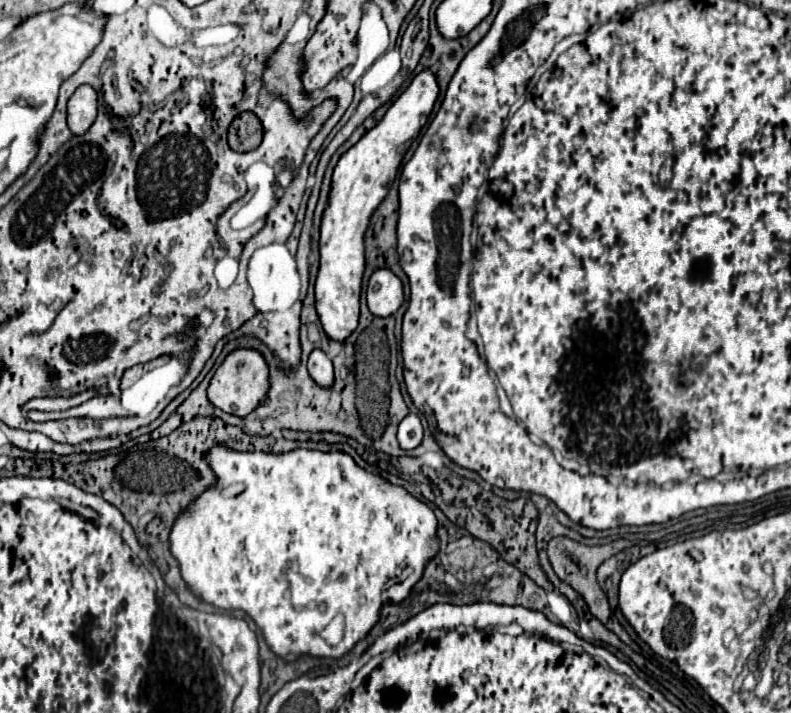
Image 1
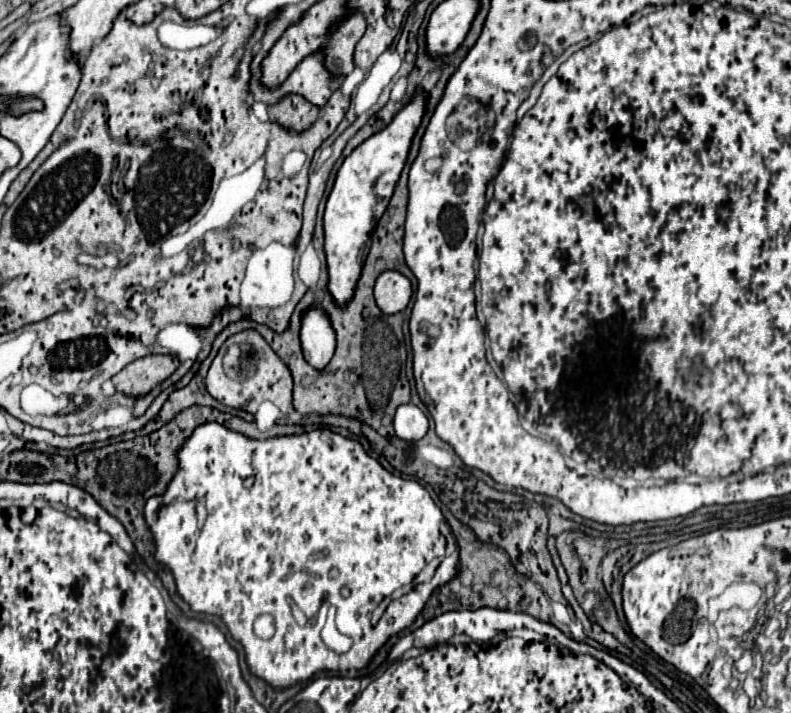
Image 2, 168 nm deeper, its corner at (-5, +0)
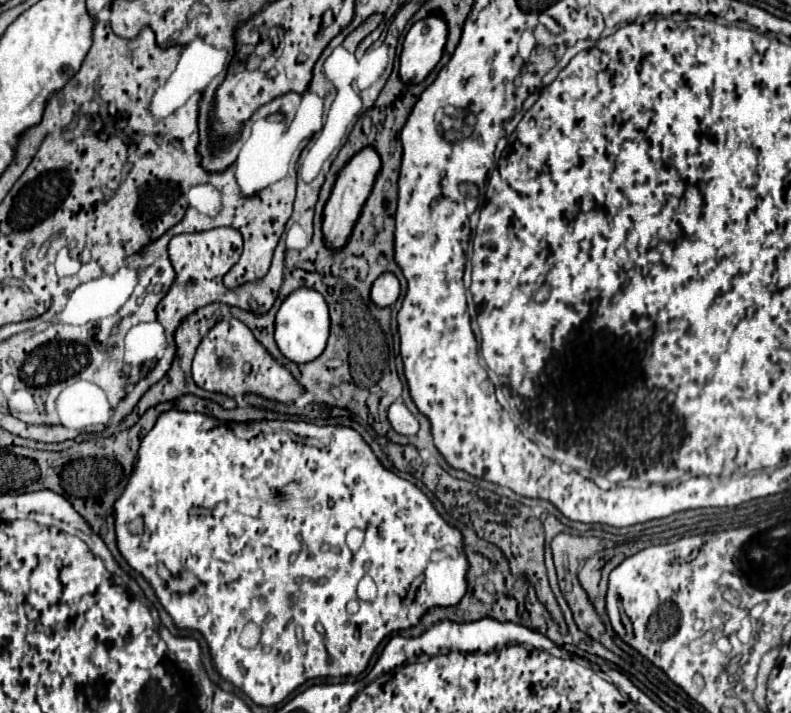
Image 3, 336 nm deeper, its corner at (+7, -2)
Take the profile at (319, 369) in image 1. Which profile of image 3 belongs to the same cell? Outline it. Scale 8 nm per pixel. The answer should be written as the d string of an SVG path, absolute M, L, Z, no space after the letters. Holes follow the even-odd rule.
M298 288L294 292L290 292L278 312L276 312L276 322L274 322L274 340L280 348L280 352L292 360L292 362L310 362L314 358L318 358L328 342L328 334L330 334L330 316L328 316L328 304L324 300L324 296L320 292L316 292L314 288Z

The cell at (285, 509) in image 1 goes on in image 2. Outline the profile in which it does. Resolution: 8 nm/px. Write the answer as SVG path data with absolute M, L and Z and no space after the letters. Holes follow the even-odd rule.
M212 422L212 424L202 424L200 428L196 428L196 432L184 442L184 448L180 450L178 458L180 458L180 470L174 476L172 484L168 486L168 492L164 496L154 496L146 504L146 520L148 520L148 526L152 528L152 534L154 534L154 540L156 540L156 560L172 570L172 574L176 578L178 594L190 604L190 608L194 612L214 614L214 616L220 616L226 622L230 634L244 646L246 662L248 662L252 674L264 678L274 688L288 688L296 682L308 680L312 674L316 674L320 670L360 670L360 668L364 668L370 662L370 658L378 652L378 648L392 634L398 634L400 630L404 630L406 626L410 626L414 622L414 618L418 616L418 612L426 604L432 590L438 588L440 584L446 584L456 574L458 546L456 546L456 540L452 536L450 526L446 524L440 508L430 498L428 490L422 488L414 480L404 480L400 476L390 474L374 458L370 458L358 442L348 440L340 434L334 434L330 430L314 430L314 432L306 432L306 434L298 434L298 436L252 440L252 438L246 438L238 432L232 432L232 430ZM200 496L204 500L204 514L206 514L204 520L200 518ZM434 558L440 558L442 562L438 564L438 568L436 568L436 572L434 572L434 576L428 584L414 586L402 598L398 598L394 602L390 600L390 604L384 608L384 612L378 618L372 618L372 612L378 606L382 606L382 602L386 598L390 598L394 590L398 590L404 584L410 584L414 580L414 576L420 572L420 568ZM330 606L336 606L336 610L338 610L336 612L338 630L346 632L354 640L352 648L346 654L336 654L336 652L328 650L324 646L324 642L320 640L320 630L322 630L322 624L324 624L324 612ZM260 614L272 614L274 616L276 634L270 640L258 638L252 630L252 624Z

